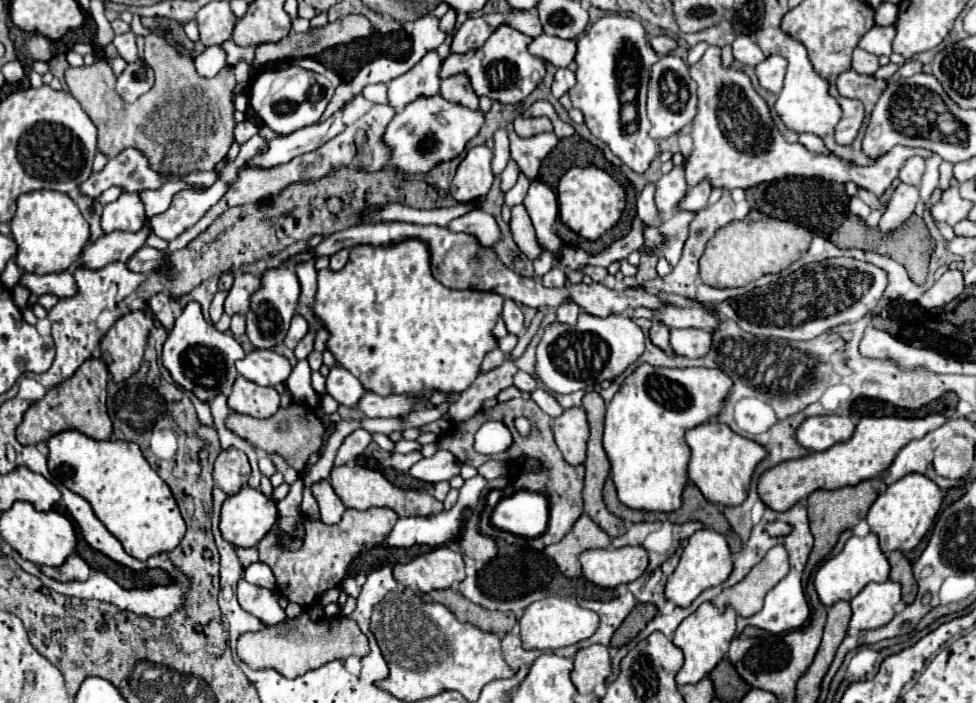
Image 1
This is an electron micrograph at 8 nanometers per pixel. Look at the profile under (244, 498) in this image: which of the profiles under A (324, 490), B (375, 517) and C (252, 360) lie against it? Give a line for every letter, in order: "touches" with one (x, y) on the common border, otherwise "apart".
A: apart
B: touches (267, 533)
C: apart

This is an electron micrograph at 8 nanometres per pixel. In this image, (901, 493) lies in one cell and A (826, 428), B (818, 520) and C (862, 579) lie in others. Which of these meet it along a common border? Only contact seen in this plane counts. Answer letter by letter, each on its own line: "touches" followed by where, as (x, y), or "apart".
A: apart
B: touches (873, 501)
C: touches (878, 543)

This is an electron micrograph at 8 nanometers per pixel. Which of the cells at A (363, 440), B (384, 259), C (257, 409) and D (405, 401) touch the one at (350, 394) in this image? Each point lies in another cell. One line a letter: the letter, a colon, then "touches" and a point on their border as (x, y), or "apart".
A: apart
B: touches (353, 374)
C: apart
D: touches (360, 398)

